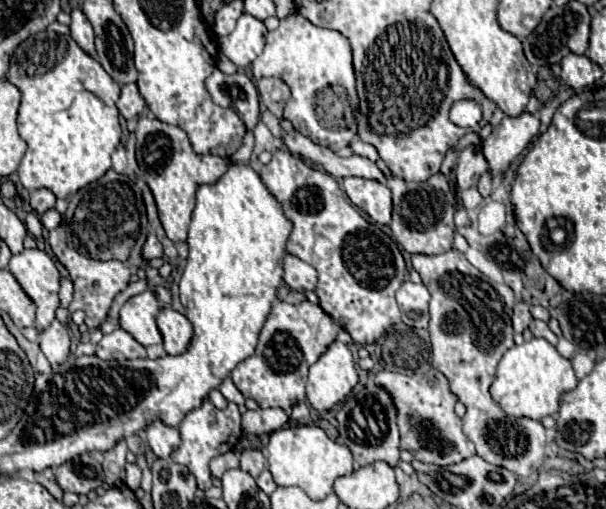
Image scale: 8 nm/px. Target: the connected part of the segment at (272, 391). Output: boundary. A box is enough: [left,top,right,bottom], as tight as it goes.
[232,301,340,413]

